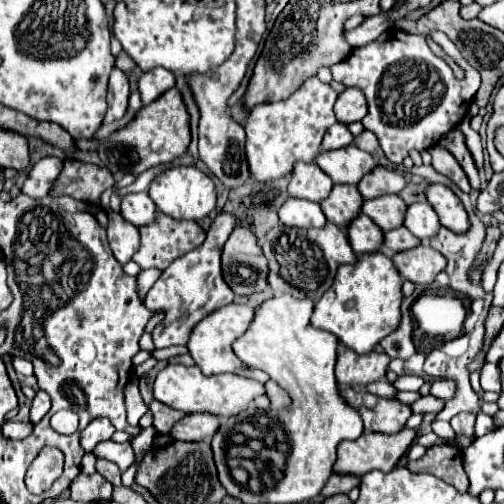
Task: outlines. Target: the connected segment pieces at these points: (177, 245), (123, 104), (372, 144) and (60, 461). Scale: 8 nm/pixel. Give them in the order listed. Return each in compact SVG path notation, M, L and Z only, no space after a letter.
M159 214L155 222L143 226L141 248L133 254L133 262L141 268L161 268L165 270L169 262L197 248L205 240L205 232L197 222L173 220Z
M117 68L111 72L111 78L109 78L107 104L109 104L109 110L105 116L105 124L123 118L129 106L129 80L127 80L127 74Z
M367 130L361 132L355 138L355 146L361 148L361 150L365 150L365 152L369 152L369 154L373 154L373 156L379 154L379 140L377 140L377 136L373 132L367 132Z
M45 448L39 452L35 462L29 466L25 484L31 492L45 492L61 476L65 466L65 456L57 448Z

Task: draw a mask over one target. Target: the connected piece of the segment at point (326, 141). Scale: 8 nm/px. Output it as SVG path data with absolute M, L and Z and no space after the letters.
M337 122L337 124L333 124L333 126L325 132L321 150L323 150L323 152L329 152L329 150L345 148L345 146L349 146L351 142L353 142L353 136L351 136L351 132L347 130L347 126L341 124L341 122Z

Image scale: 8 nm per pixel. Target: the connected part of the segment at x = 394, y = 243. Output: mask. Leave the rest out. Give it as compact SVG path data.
M405 226L395 228L385 232L385 248L389 252L403 252L403 250L411 250L415 246L419 246L421 240L417 236L413 236Z

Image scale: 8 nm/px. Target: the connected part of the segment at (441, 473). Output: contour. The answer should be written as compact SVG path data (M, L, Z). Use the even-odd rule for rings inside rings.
M433 446L427 454L415 462L409 462L407 468L411 472L427 472L443 482L455 486L461 493L465 493L469 486L466 472L463 468L462 451L455 446Z

